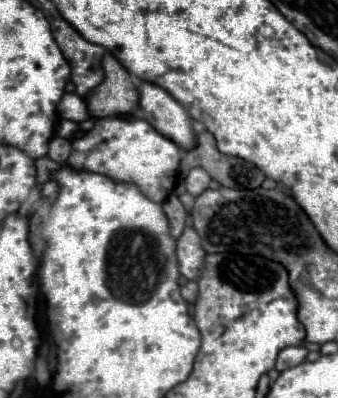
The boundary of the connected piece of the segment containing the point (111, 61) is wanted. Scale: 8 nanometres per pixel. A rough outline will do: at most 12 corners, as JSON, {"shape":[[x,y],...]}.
{"shape":[[107,52],[105,80],[87,94],[93,118],[133,114],[139,88]]}

